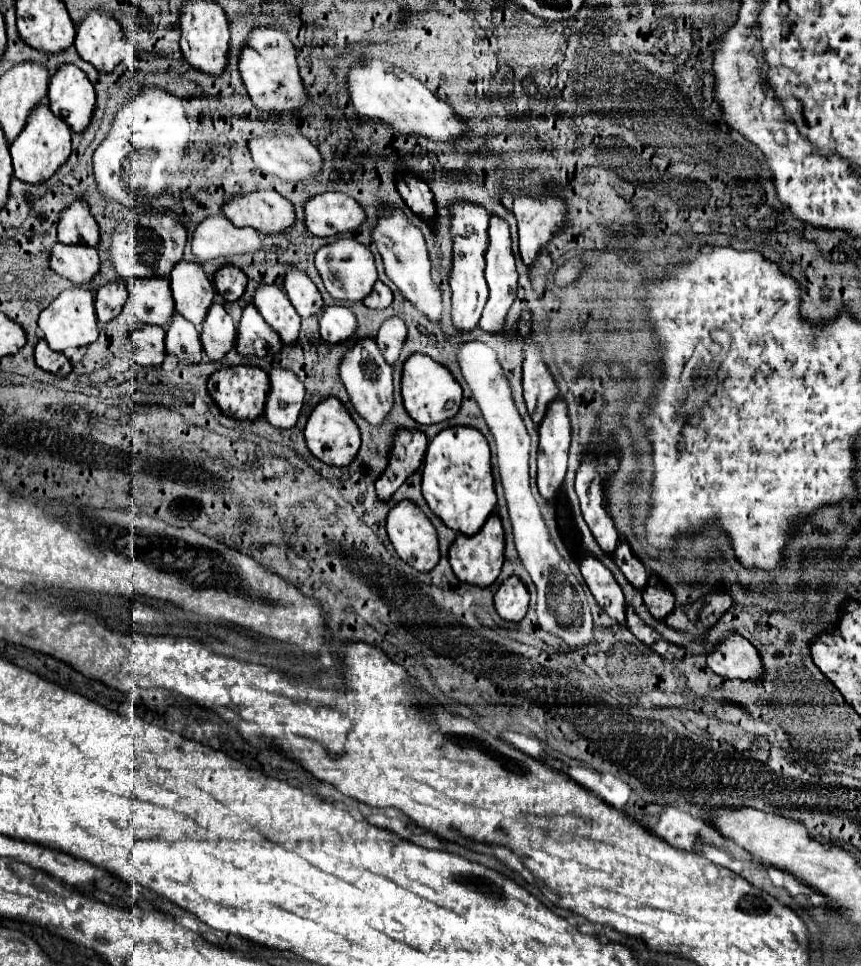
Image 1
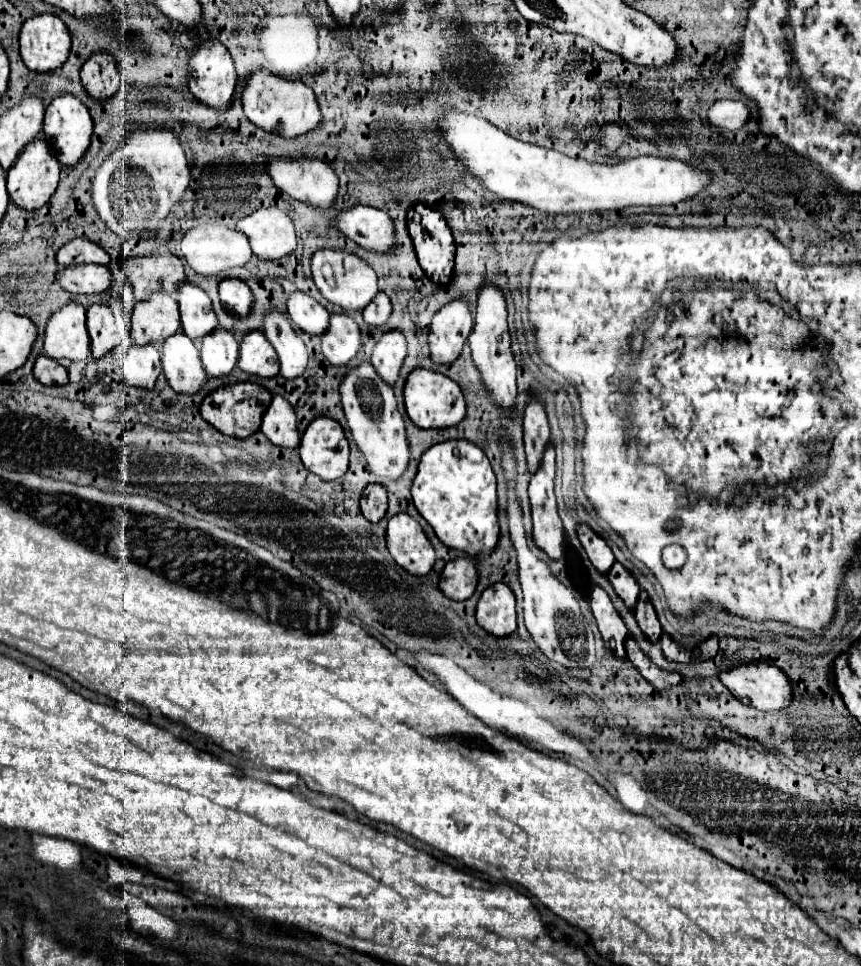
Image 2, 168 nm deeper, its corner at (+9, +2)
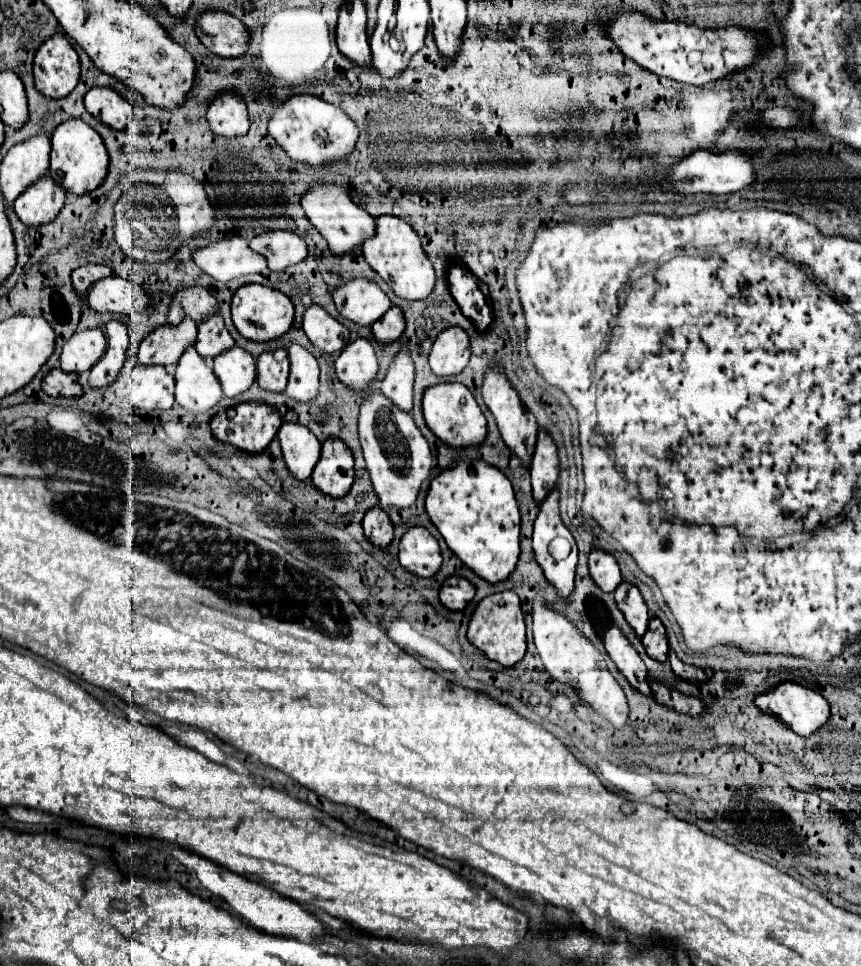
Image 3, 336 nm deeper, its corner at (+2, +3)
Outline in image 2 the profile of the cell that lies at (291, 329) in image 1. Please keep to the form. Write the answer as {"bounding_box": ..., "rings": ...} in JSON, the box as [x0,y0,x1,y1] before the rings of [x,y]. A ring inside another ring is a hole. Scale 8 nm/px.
{"bounding_box":[263,309,307,381],"rings":[[[277,309],[269,311],[263,321],[263,331],[269,343],[275,347],[281,363],[281,377],[291,381],[297,379],[307,367],[307,349],[301,337],[291,327],[291,321],[285,313]]]}

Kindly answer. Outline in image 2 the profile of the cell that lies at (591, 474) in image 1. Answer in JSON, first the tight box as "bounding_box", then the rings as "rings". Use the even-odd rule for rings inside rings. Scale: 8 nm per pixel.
{"bounding_box":[577,521,615,573],"rings":[[[583,521],[577,523],[577,535],[581,545],[585,547],[591,563],[601,569],[601,573],[607,573],[611,569],[611,565],[615,563],[613,551],[609,549],[609,545],[605,543],[605,539],[601,535],[597,535],[589,525],[585,525]]]}

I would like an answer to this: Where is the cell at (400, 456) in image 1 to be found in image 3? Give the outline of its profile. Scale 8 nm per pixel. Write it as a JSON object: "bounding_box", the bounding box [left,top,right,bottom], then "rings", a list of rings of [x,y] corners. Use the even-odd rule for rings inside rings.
{"bounding_box":[362,506,394,548],"rings":[[[378,506],[368,510],[362,520],[362,526],[364,526],[364,536],[368,538],[368,542],[372,546],[376,546],[376,548],[390,546],[390,542],[394,538],[394,526],[384,510],[380,510]]]}

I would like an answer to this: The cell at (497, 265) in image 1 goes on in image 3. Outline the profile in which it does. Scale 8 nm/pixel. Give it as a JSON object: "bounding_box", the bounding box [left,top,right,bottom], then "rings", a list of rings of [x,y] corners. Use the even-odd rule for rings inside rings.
{"bounding_box":[482,366,538,466],"rings":[[[494,366],[494,368],[488,368],[488,374],[484,378],[484,386],[482,386],[482,396],[484,396],[484,402],[488,406],[488,410],[494,414],[496,422],[498,422],[498,430],[502,434],[502,440],[506,442],[506,446],[526,464],[530,466],[532,462],[532,456],[534,456],[534,448],[536,448],[536,436],[538,436],[538,424],[536,424],[536,418],[532,414],[526,412],[518,392],[510,386],[510,382],[506,380],[504,372],[500,366]]]}

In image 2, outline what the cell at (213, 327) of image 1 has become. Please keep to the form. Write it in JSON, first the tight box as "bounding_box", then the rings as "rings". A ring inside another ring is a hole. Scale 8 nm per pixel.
{"bounding_box":[201,327,239,375],"rings":[[[223,327],[213,329],[201,339],[201,361],[207,373],[227,375],[237,363],[239,343],[235,335]]]}

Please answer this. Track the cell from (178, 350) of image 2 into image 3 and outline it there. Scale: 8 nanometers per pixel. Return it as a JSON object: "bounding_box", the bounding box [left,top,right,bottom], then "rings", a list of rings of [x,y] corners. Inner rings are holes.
{"bounding_box":[176,348,222,414],"rings":[[[188,348],[176,366],[176,402],[194,414],[214,408],[222,400],[222,386],[206,360]]]}

